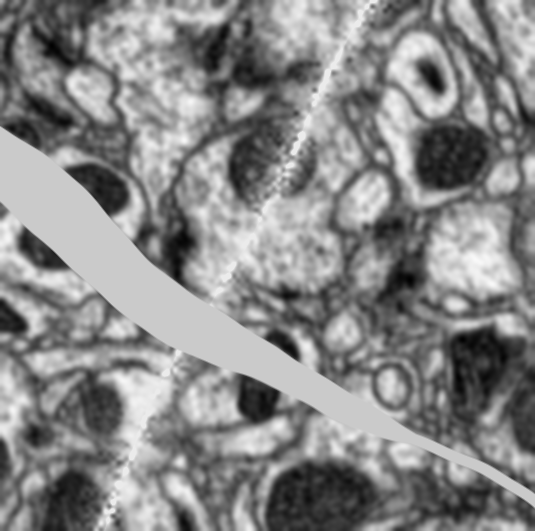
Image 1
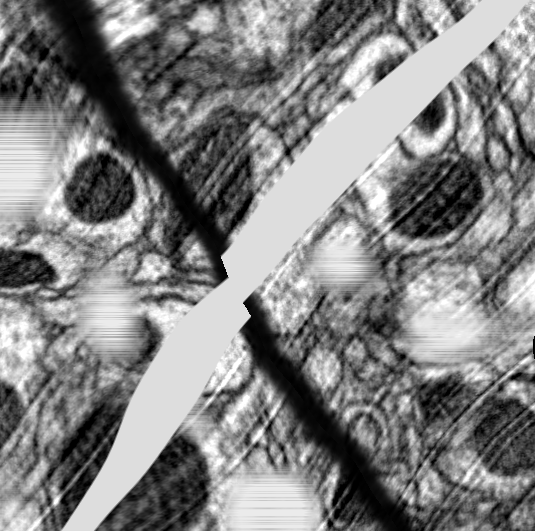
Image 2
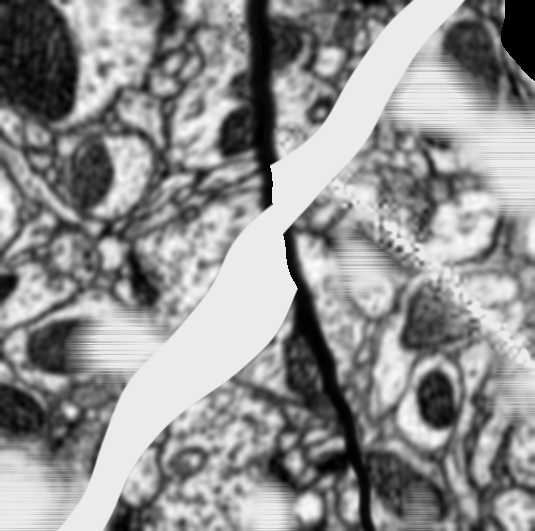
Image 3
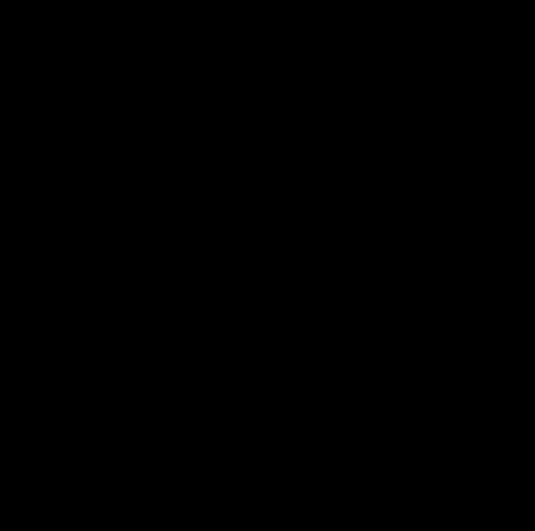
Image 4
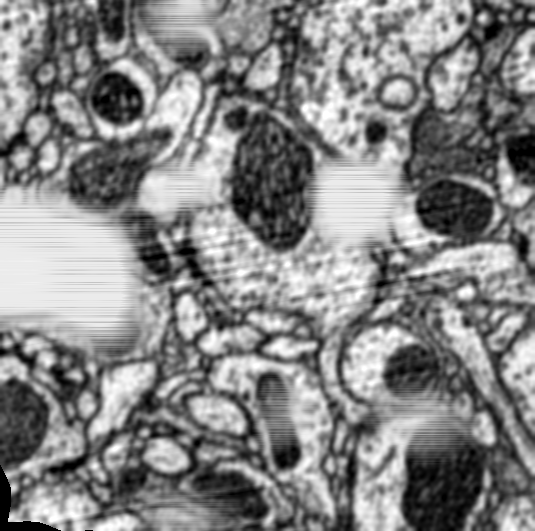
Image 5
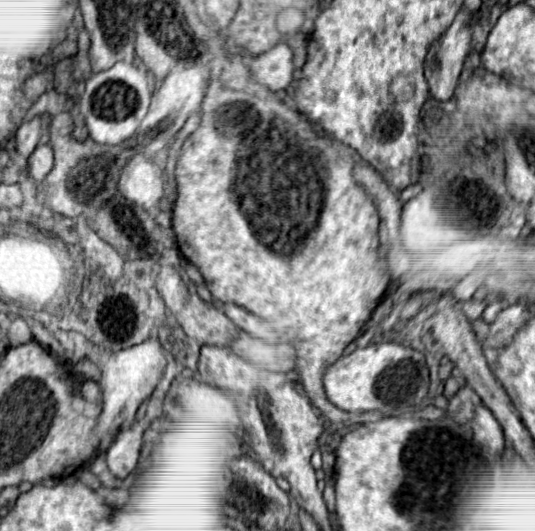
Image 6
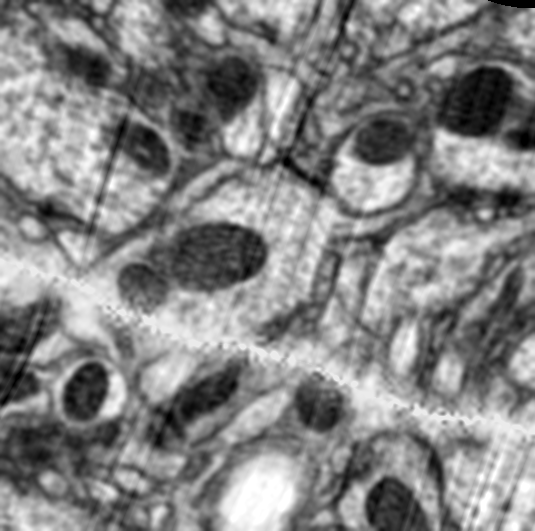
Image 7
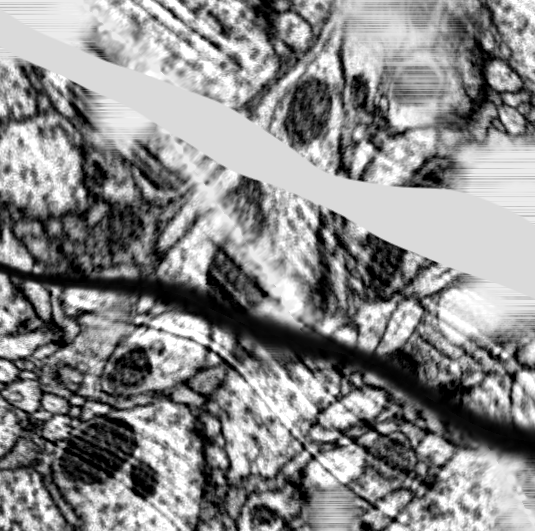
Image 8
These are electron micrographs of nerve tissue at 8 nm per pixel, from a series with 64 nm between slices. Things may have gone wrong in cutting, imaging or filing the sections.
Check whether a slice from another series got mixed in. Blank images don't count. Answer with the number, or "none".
none

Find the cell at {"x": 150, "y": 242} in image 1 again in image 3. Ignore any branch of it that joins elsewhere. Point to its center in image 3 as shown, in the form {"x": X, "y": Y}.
{"x": 123, "y": 287}

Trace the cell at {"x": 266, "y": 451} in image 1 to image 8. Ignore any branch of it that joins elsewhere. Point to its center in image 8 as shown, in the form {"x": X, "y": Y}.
{"x": 361, "y": 406}

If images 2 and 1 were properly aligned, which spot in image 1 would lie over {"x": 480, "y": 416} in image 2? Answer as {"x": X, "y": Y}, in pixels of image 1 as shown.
{"x": 510, "y": 390}

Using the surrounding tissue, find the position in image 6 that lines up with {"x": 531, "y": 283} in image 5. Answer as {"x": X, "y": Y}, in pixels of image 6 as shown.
{"x": 533, "y": 277}

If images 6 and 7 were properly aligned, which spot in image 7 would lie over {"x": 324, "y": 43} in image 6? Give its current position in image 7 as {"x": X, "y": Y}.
{"x": 53, "y": 194}

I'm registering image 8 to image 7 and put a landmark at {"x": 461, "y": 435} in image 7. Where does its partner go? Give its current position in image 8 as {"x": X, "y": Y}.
{"x": 428, "y": 483}

